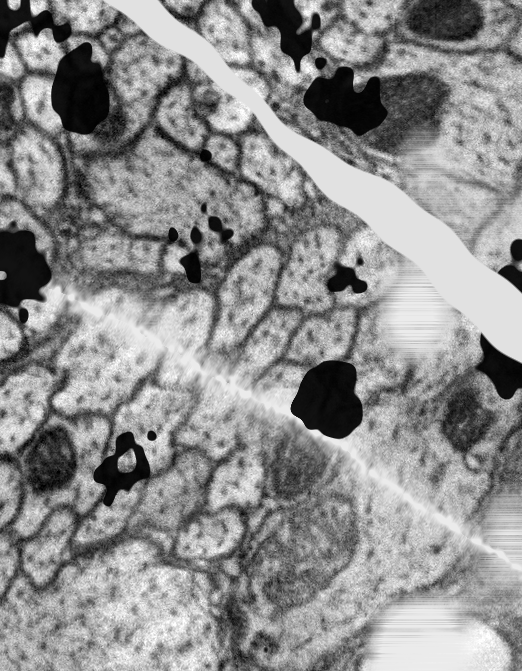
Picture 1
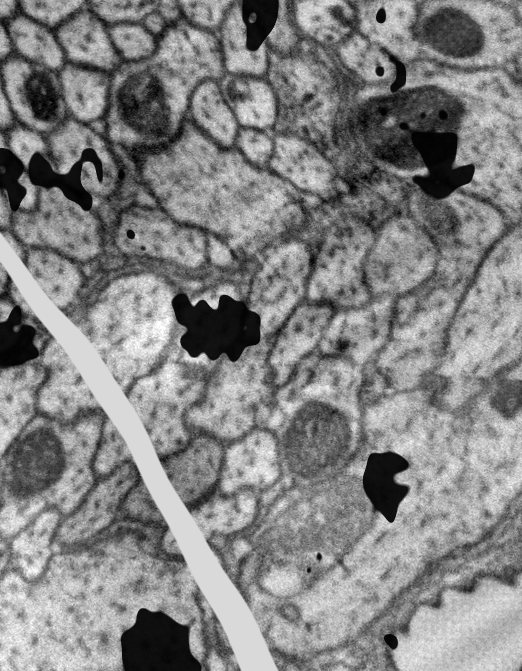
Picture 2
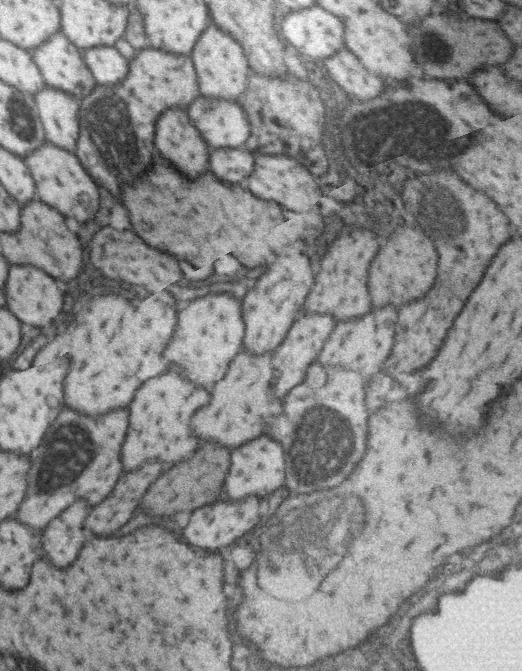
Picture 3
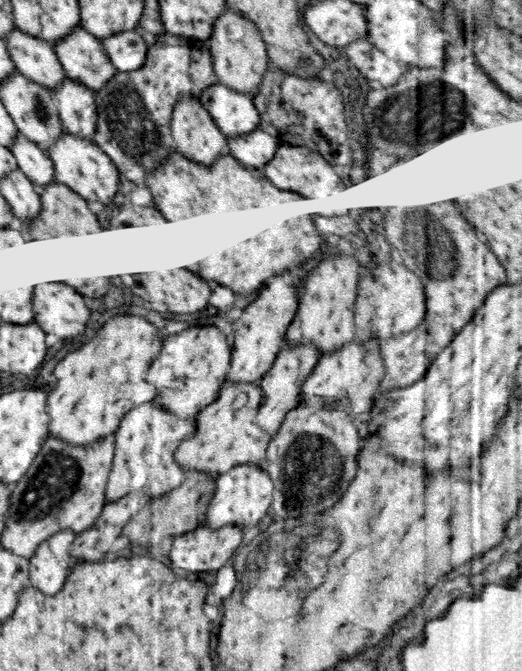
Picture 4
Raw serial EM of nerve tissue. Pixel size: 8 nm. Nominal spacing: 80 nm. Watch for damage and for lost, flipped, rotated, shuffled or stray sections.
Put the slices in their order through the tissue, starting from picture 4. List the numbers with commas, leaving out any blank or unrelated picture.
4, 3, 2, 1

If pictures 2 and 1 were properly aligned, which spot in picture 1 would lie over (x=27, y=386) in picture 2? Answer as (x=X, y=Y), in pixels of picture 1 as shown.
(x=40, y=394)

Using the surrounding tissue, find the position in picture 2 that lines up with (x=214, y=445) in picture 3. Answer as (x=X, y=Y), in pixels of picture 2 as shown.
(x=205, y=448)

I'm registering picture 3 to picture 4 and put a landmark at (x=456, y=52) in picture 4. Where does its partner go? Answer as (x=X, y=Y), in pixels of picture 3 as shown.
(x=444, y=78)

